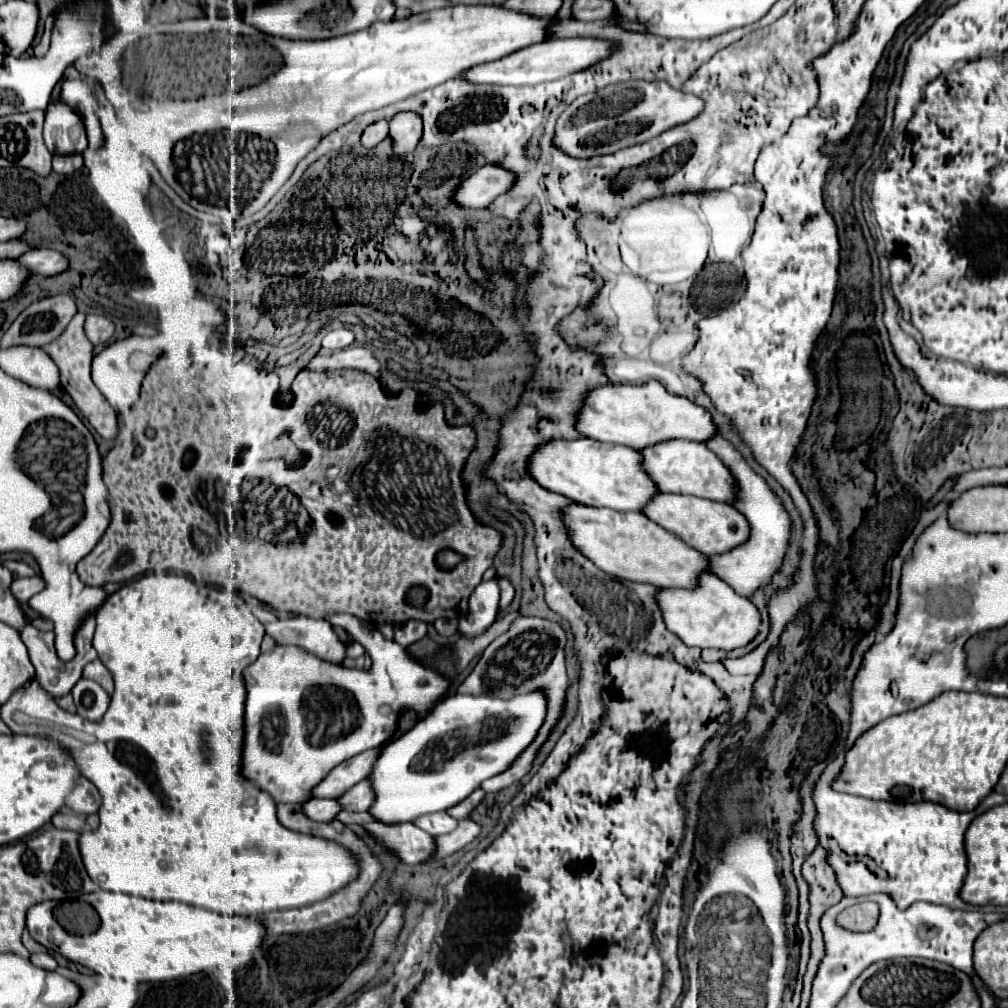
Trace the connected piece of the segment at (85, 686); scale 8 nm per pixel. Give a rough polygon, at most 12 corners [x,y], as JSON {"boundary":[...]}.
{"boundary":[[81,678],[71,694],[79,716],[101,720],[111,696]]}

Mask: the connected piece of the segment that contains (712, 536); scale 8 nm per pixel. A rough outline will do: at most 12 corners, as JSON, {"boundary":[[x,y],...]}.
{"boundary":[[659,494],[645,516],[707,556],[751,536],[735,506]]}

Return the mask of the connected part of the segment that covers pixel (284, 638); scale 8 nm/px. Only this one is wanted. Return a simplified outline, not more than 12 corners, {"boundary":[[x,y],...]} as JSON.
{"boundary":[[289,618],[265,624],[277,644],[297,644],[341,664],[345,644],[327,620]]}

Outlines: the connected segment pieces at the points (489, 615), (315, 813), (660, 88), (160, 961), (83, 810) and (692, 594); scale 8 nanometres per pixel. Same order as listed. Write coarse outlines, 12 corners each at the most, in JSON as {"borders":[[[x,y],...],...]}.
{"borders":[[[485,580],[458,620],[463,638],[475,638],[495,622],[501,590]],[[311,798],[303,804],[307,818],[331,822],[341,812],[335,798]],[[665,80],[579,96],[555,144],[613,154],[697,118],[699,96]],[[93,892],[101,926],[69,934],[55,904],[31,936],[97,974],[167,982],[239,970],[257,916]],[[79,778],[67,806],[79,814],[97,814],[101,794],[93,782]],[[715,574],[699,590],[659,590],[667,628],[687,646],[731,652],[761,614]]]}

